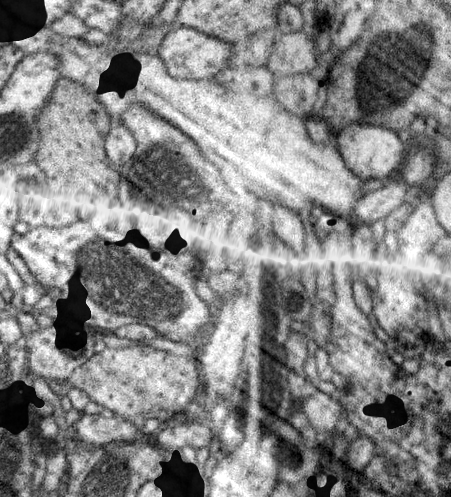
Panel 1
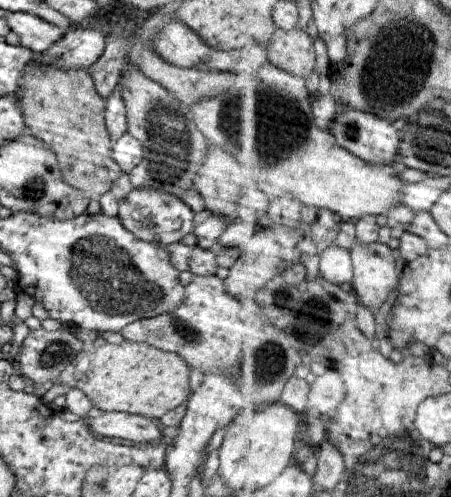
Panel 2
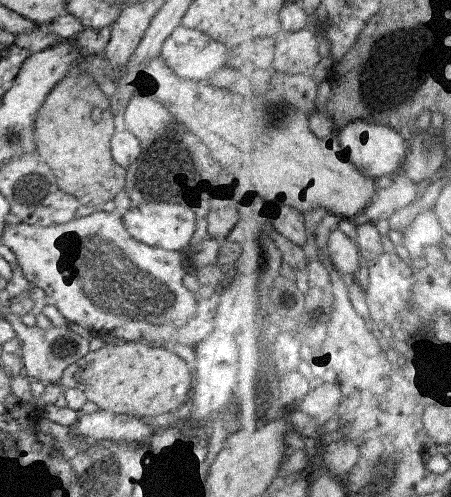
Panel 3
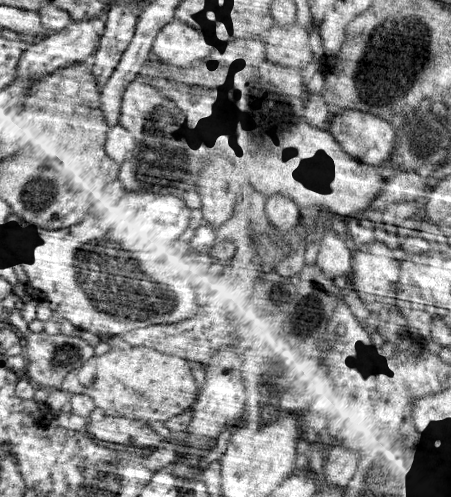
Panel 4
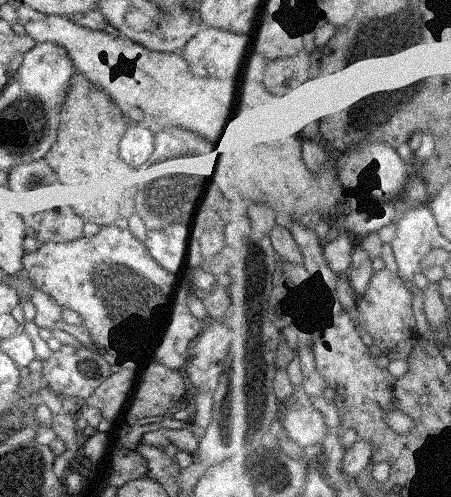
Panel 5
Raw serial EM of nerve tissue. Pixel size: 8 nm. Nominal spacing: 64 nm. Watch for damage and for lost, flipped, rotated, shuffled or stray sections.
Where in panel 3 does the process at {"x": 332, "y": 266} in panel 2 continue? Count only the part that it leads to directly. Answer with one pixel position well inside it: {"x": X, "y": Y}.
{"x": 346, "y": 256}

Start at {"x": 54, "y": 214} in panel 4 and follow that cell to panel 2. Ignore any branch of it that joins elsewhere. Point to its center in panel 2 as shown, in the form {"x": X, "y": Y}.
{"x": 25, "y": 176}

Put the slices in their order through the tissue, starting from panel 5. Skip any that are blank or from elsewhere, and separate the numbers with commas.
5, 1, 3, 4, 2

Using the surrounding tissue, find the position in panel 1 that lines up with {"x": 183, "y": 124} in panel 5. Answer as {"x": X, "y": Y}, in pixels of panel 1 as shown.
{"x": 163, "y": 123}

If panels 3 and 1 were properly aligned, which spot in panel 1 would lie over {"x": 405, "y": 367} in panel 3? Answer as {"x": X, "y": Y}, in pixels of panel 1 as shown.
{"x": 411, "y": 368}

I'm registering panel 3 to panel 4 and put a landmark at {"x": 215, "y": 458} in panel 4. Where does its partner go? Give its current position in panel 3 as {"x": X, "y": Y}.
{"x": 210, "y": 453}

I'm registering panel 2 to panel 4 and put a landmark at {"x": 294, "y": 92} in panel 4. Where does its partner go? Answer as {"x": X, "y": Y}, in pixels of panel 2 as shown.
{"x": 299, "y": 97}

